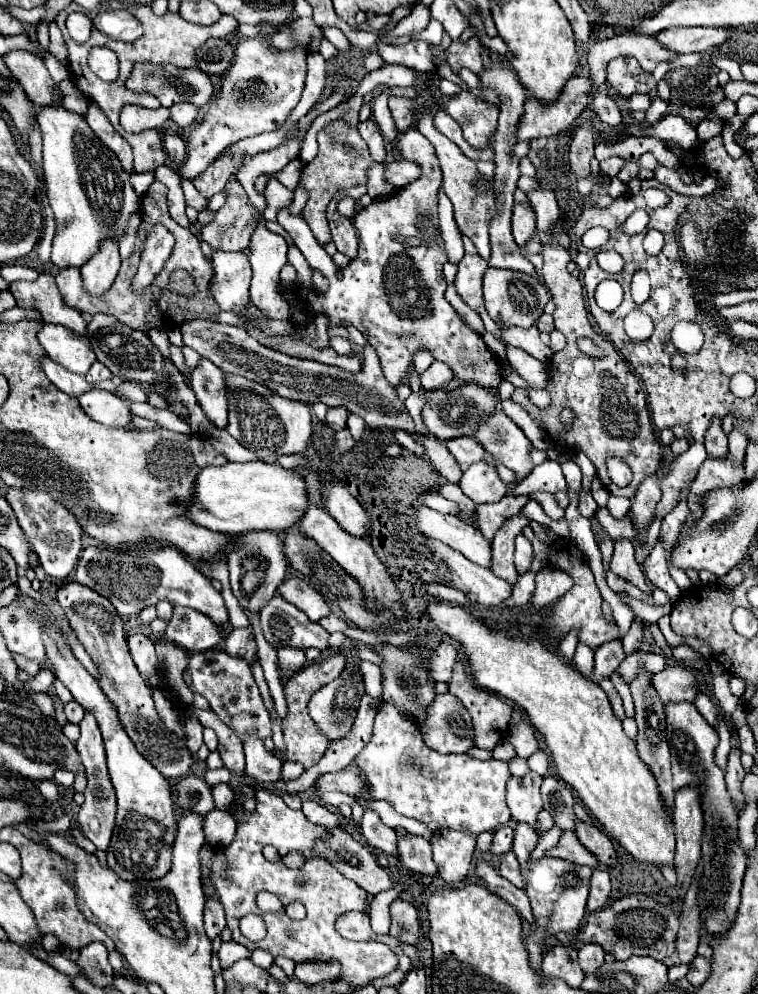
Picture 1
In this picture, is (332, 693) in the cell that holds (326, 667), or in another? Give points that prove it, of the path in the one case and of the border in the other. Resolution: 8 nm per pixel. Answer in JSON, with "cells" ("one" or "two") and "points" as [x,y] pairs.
{"cells":"two","points":[[331,744],[310,717],[308,705],[312,695],[318,689],[337,679],[346,668],[347,663]]}

